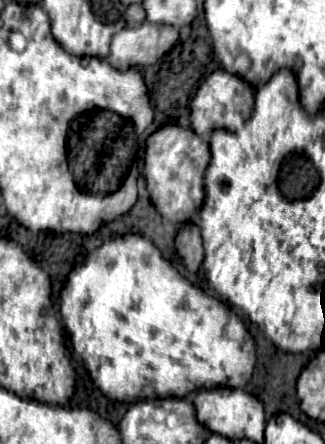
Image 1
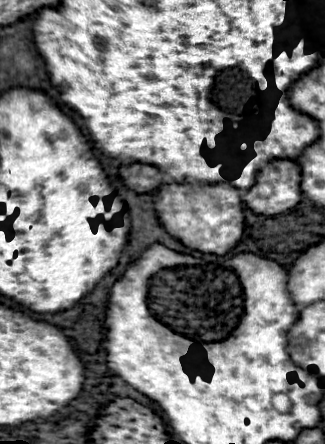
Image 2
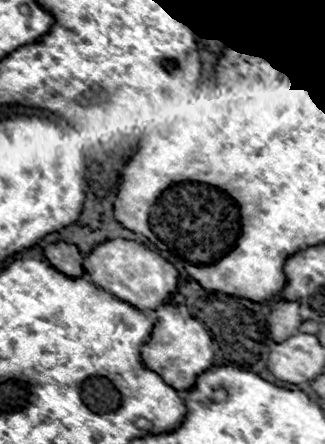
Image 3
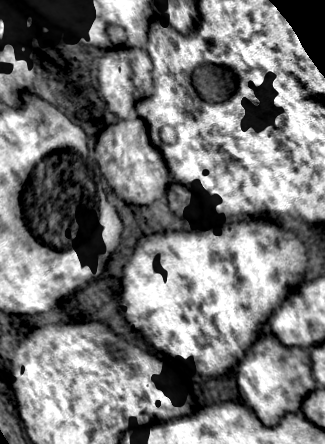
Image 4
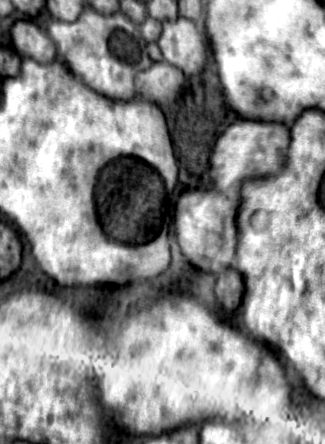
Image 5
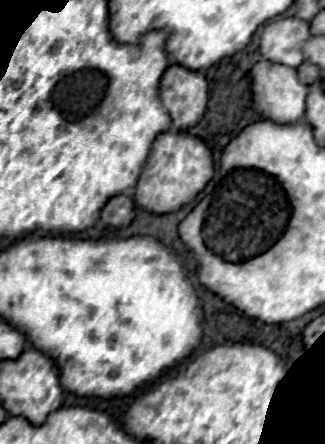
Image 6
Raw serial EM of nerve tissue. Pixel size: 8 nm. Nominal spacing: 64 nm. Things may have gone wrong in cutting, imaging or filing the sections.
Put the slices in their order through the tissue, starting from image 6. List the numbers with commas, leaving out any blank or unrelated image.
6, 2, 1, 4, 5, 3

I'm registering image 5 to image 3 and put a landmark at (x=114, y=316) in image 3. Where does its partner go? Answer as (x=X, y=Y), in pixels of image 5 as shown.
(x=255, y=221)

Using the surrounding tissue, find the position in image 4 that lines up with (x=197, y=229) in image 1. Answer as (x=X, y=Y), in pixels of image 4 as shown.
(x=175, y=183)

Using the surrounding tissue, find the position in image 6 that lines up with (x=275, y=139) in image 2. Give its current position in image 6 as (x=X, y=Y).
(x=142, y=74)

